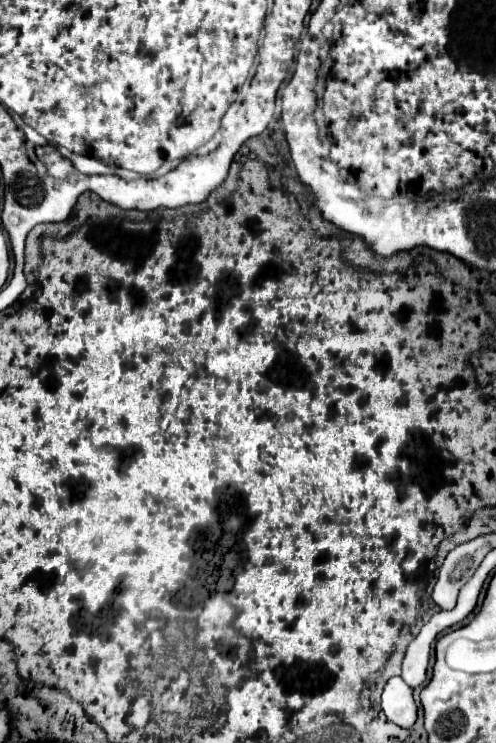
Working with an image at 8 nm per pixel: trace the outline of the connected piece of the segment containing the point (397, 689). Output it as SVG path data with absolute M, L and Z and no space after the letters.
M392 677L386 683L382 693L382 711L400 727L412 727L416 723L416 703L412 699L412 689L402 677Z

